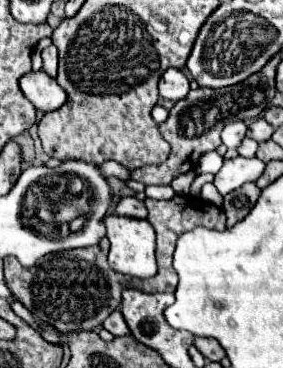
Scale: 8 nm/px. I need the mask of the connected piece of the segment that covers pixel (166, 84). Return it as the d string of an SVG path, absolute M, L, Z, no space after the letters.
M169 68L161 80L159 80L159 94L167 100L183 100L189 92L189 80L185 78L185 74L177 68Z

